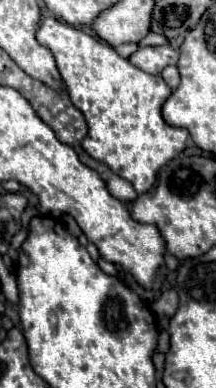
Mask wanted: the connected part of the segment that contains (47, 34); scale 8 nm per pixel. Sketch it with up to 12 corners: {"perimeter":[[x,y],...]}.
{"perimeter":[[46,17],[84,151],[146,193],[186,145],[172,89]]}

